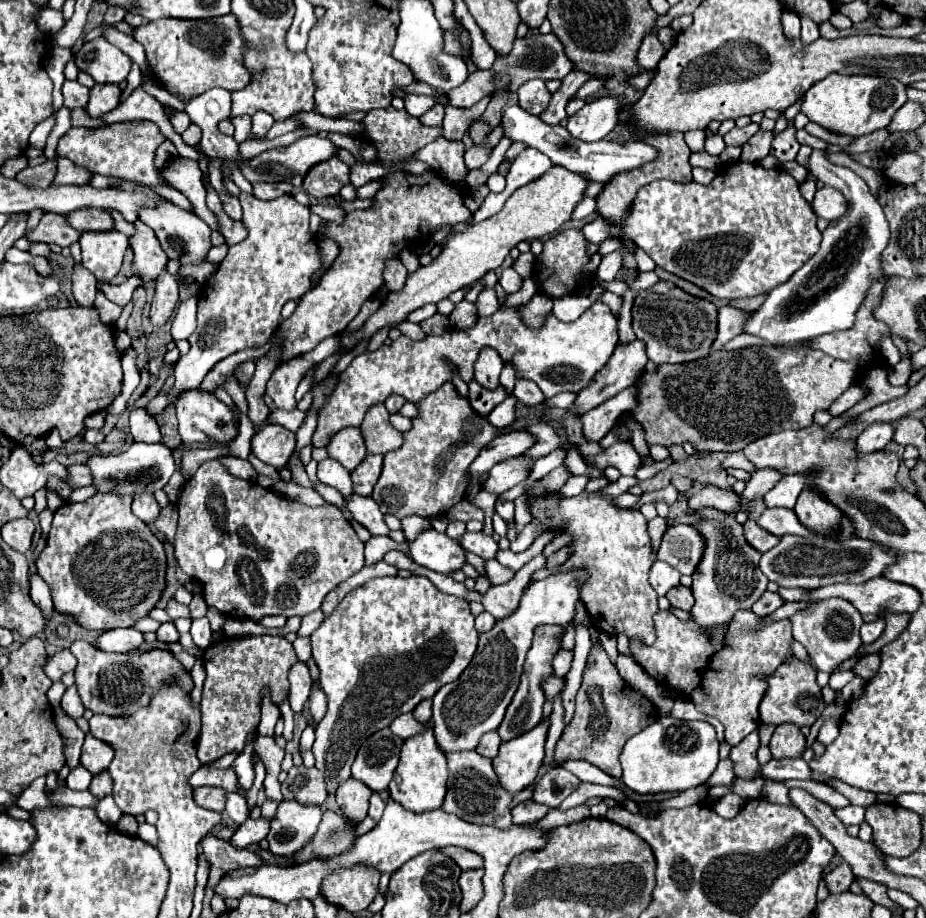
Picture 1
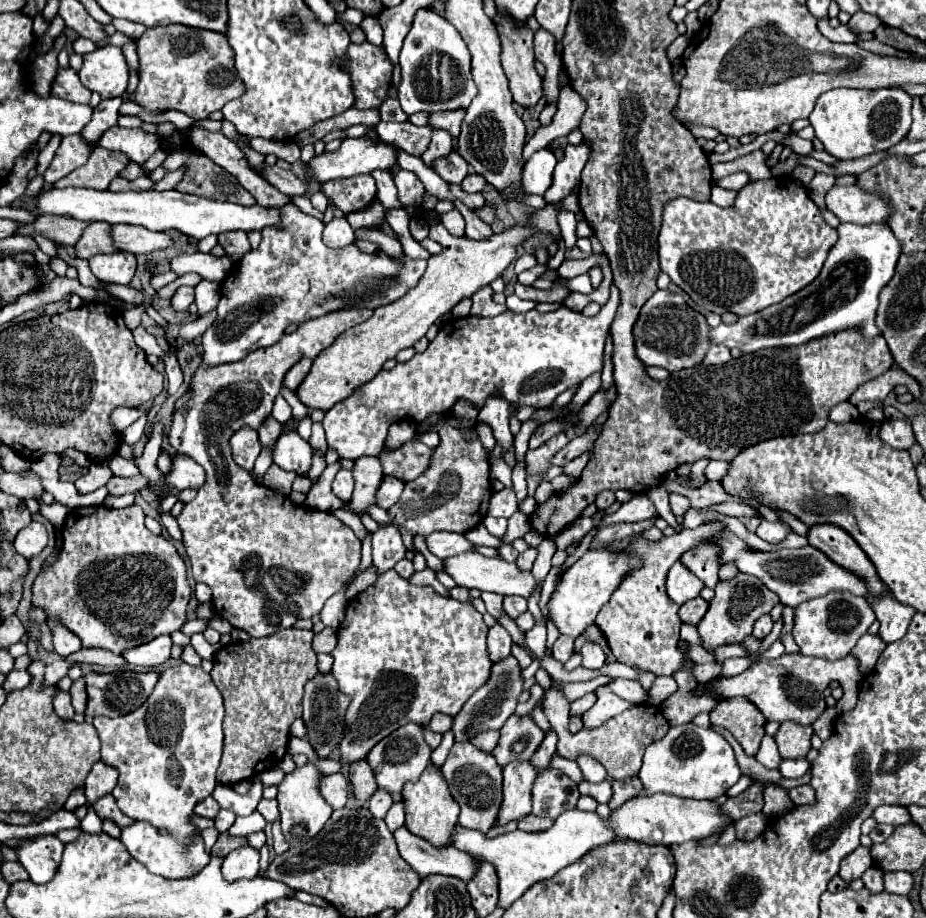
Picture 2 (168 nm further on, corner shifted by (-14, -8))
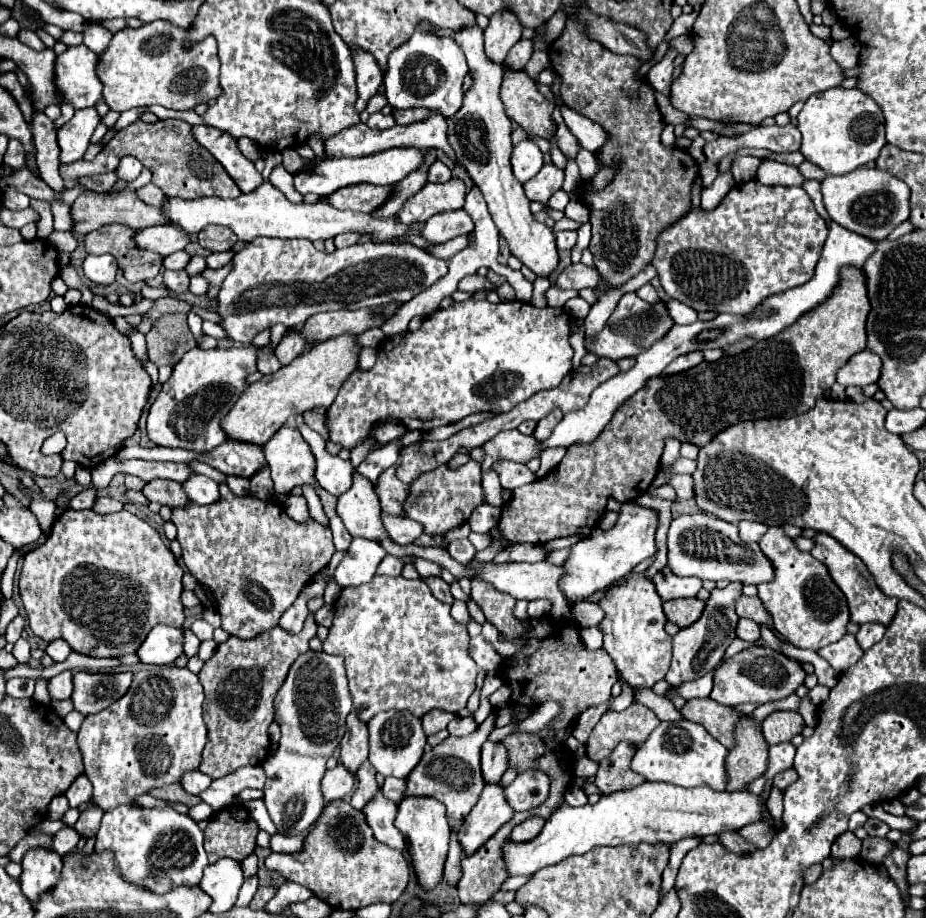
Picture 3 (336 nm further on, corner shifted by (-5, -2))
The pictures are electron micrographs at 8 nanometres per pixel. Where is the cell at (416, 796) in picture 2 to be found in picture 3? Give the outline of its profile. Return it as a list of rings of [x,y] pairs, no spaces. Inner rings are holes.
[[[429,796],[405,798],[399,804],[395,826],[401,830],[401,834],[409,842],[407,848],[409,848],[411,866],[413,866],[417,884],[423,890],[433,890],[443,878],[443,866],[445,866],[447,844],[449,844],[449,834],[451,834],[451,828],[447,824],[447,816],[445,816],[445,806]]]

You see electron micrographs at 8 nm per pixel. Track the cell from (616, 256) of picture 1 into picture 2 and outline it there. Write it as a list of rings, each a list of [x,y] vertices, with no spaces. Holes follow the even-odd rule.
[[[612,284],[610,300],[602,306],[596,316],[584,316],[582,312],[574,312],[566,306],[560,306],[554,312],[540,314],[536,310],[516,314],[502,312],[496,318],[480,318],[466,316],[460,320],[444,322],[438,336],[428,344],[426,352],[414,354],[408,362],[396,364],[392,370],[380,370],[370,382],[354,388],[354,392],[334,404],[324,416],[324,430],[328,446],[338,452],[340,458],[356,460],[360,456],[378,456],[382,444],[388,434],[388,426],[400,418],[410,418],[414,422],[422,422],[428,414],[444,414],[452,408],[458,398],[470,400],[476,408],[482,408],[484,400],[498,392],[506,396],[510,404],[534,404],[534,406],[550,406],[558,394],[568,388],[582,384],[588,376],[602,372],[604,368],[604,346],[610,336],[610,326],[614,322],[616,310],[620,308],[620,290]]]

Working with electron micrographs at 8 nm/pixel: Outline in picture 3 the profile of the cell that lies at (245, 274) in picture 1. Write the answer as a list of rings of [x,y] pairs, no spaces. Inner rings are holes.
[[[257,238],[257,242],[249,242],[235,258],[233,258],[233,272],[225,278],[221,290],[219,290],[219,308],[217,312],[221,314],[223,322],[221,326],[225,328],[225,332],[229,334],[231,340],[235,342],[243,342],[243,344],[249,344],[251,338],[257,334],[257,332],[263,332],[267,328],[271,328],[273,324],[281,322],[285,324],[287,328],[289,326],[301,326],[309,316],[317,314],[317,312],[331,312],[331,310],[359,310],[359,308],[367,308],[367,306],[381,306],[381,304],[389,304],[389,302],[399,302],[399,304],[405,304],[409,302],[413,296],[417,296],[419,292],[431,288],[439,278],[443,278],[447,274],[447,262],[441,260],[441,258],[435,258],[431,256],[429,252],[423,252],[423,250],[417,250],[413,246],[373,246],[373,242],[359,242],[359,244],[353,244],[349,248],[341,248],[341,250],[335,250],[333,254],[325,254],[325,252],[317,252],[315,246],[311,242],[305,242],[305,240],[281,240],[281,238]]]

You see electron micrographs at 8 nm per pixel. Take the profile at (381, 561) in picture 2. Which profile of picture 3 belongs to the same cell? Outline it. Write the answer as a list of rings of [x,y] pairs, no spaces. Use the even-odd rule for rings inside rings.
[[[353,538],[347,554],[339,562],[335,570],[335,580],[339,586],[359,586],[369,582],[375,576],[375,570],[385,556],[385,550],[377,546],[377,542],[369,542],[365,538]]]

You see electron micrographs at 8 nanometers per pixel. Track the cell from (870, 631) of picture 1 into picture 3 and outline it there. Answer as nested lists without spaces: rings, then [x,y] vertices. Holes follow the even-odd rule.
[[[845,634],[839,642],[833,642],[833,644],[825,646],[825,648],[821,648],[817,654],[821,658],[825,658],[837,674],[841,674],[841,672],[845,672],[849,666],[853,666],[863,656],[861,648],[857,648],[855,642],[857,642],[855,636]]]

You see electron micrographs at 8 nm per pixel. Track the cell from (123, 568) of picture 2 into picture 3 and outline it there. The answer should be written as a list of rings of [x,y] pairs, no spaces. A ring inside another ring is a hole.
[[[65,510],[55,520],[47,542],[23,556],[23,570],[21,570],[21,576],[19,576],[19,592],[21,592],[21,600],[23,600],[23,608],[25,608],[29,626],[33,630],[33,634],[39,636],[41,640],[53,642],[57,638],[63,638],[75,652],[81,652],[85,656],[119,658],[123,654],[135,654],[139,650],[139,646],[143,644],[145,636],[149,634],[149,630],[155,624],[163,622],[163,624],[173,624],[177,628],[183,624],[185,616],[183,616],[183,604],[179,600],[179,596],[183,592],[181,576],[183,576],[183,570],[177,566],[171,550],[165,546],[165,542],[161,540],[159,532],[151,524],[147,524],[145,520],[137,518],[135,514],[131,514],[127,510],[121,510],[121,512],[115,512],[115,514],[95,514],[93,510]]]

